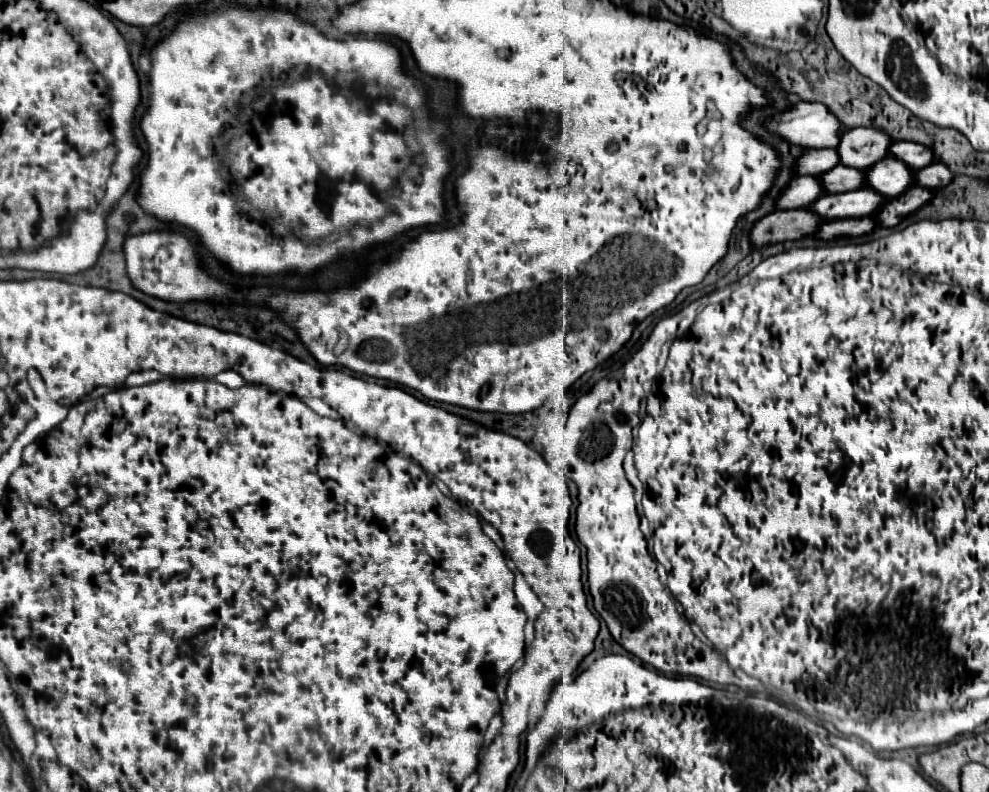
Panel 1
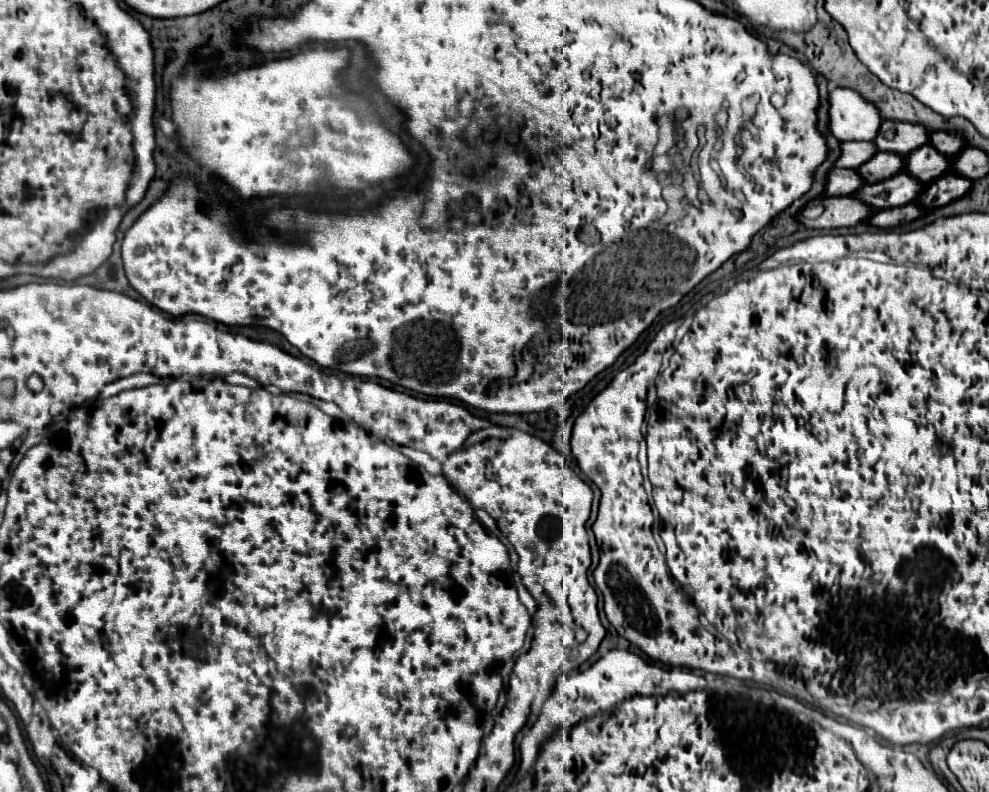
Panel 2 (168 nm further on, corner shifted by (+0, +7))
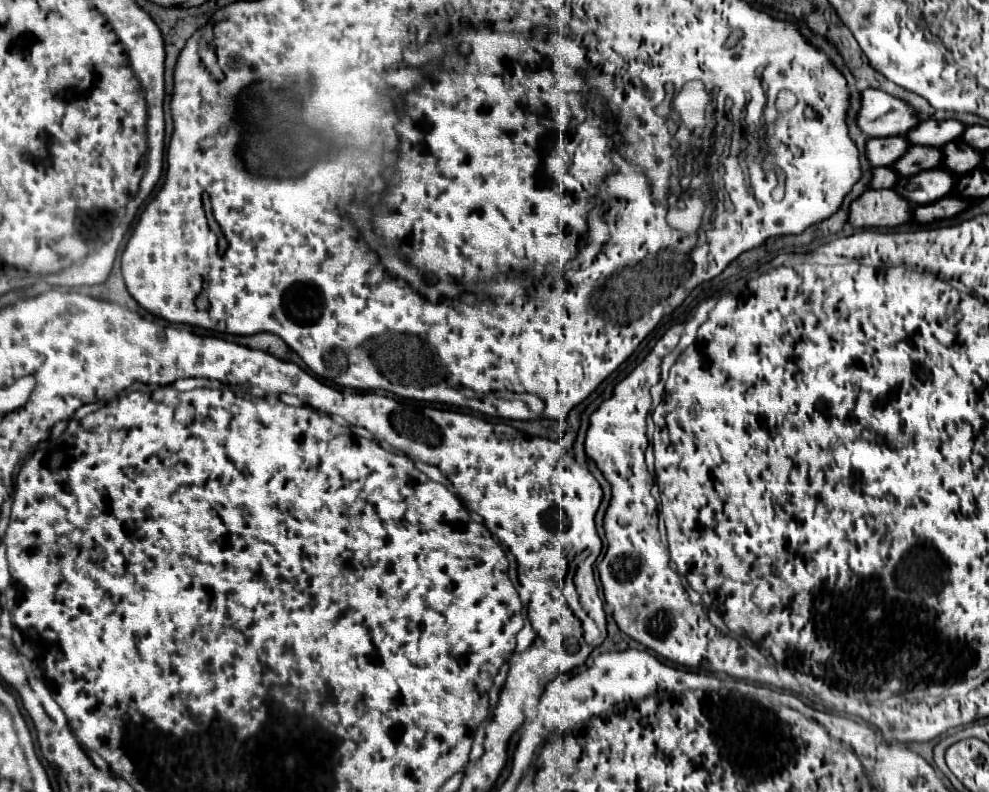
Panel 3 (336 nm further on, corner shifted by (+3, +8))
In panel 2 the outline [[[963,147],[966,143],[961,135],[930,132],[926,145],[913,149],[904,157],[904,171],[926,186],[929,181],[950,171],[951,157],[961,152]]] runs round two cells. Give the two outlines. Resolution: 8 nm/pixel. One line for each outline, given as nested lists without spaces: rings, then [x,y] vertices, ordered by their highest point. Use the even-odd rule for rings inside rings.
[[[933,131],[929,134],[929,147],[935,148],[943,156],[953,157],[966,147],[961,135],[949,135],[947,132]]]
[[[926,144],[906,154],[904,171],[926,186],[929,181],[950,171],[950,159]]]

